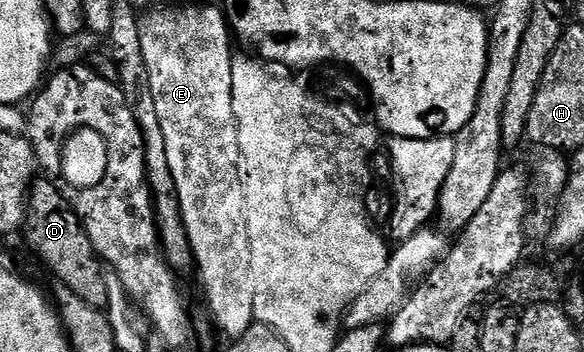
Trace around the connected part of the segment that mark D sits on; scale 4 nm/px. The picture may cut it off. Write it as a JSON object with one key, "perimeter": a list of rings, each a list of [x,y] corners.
{"perimeter":[[[37,180],[29,192],[28,215],[25,219],[24,234],[31,249],[54,273],[54,279],[73,290],[82,301],[89,302],[95,308],[105,310],[109,303],[109,294],[104,277],[105,268],[93,243],[89,239],[87,228],[81,225],[71,200],[65,198],[51,180]]]}

